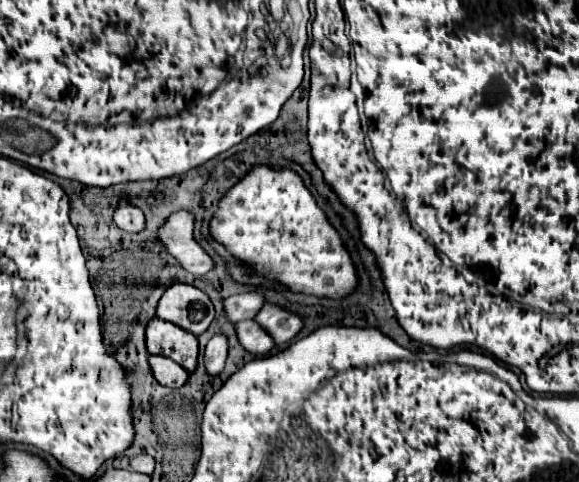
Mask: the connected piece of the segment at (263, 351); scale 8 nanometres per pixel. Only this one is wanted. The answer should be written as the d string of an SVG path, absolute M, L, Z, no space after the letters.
M253 319L237 323L235 331L241 347L253 355L267 355L275 347L275 343L271 343L271 337L265 331L259 331L259 327L255 327Z

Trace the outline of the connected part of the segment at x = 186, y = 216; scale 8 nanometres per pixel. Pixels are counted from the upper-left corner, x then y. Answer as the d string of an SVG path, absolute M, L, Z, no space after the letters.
M187 211L171 213L163 223L163 227L159 227L157 237L167 249L167 253L173 255L185 271L201 277L213 269L213 261L195 241L193 223L195 219Z

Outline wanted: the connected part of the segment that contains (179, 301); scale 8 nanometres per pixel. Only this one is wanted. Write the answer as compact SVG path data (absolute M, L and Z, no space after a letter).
M173 283L161 295L155 315L193 335L201 335L213 321L215 309L205 291L187 283Z

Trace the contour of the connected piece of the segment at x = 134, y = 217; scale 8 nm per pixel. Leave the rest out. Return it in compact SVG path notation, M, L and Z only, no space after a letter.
M119 205L115 209L115 215L113 215L113 221L119 229L127 231L127 233L137 233L145 227L145 217L143 217L143 211L135 205Z

